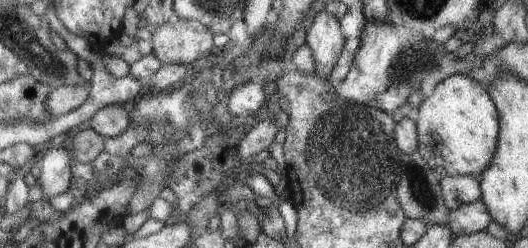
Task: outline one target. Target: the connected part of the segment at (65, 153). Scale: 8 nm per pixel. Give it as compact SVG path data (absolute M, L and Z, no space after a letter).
M67 148L51 149L39 163L42 169L40 177L41 188L45 196L45 202L51 202L55 198L69 192L71 180L73 180L73 166L75 161Z

